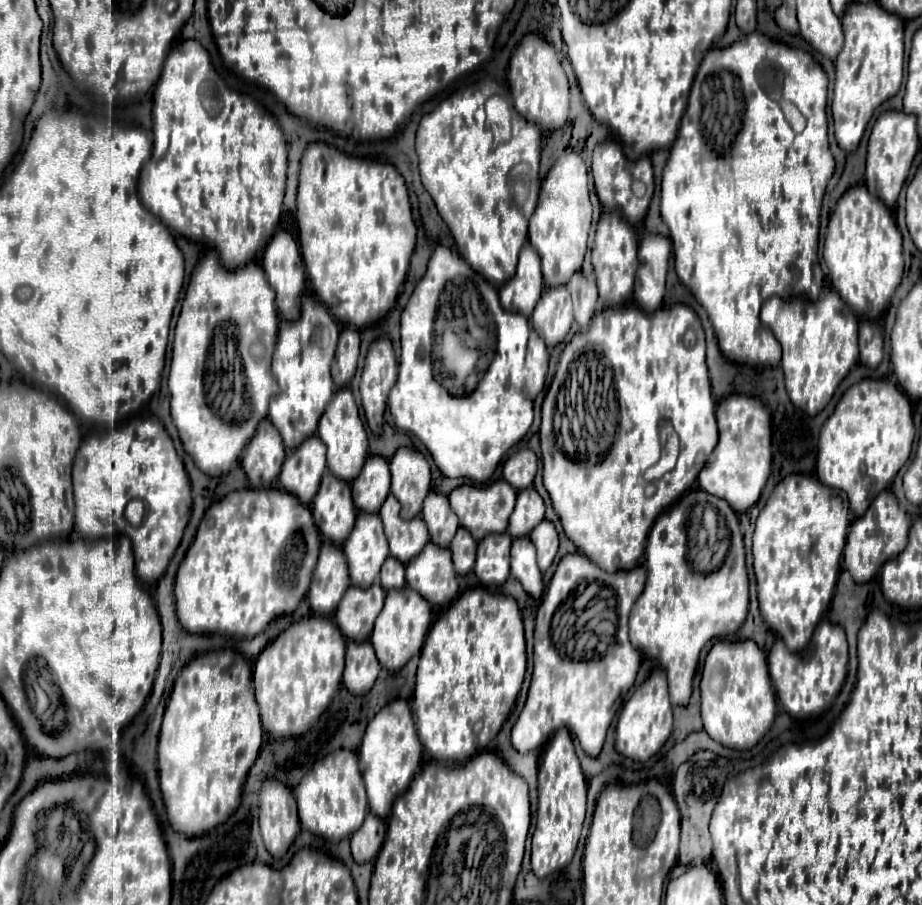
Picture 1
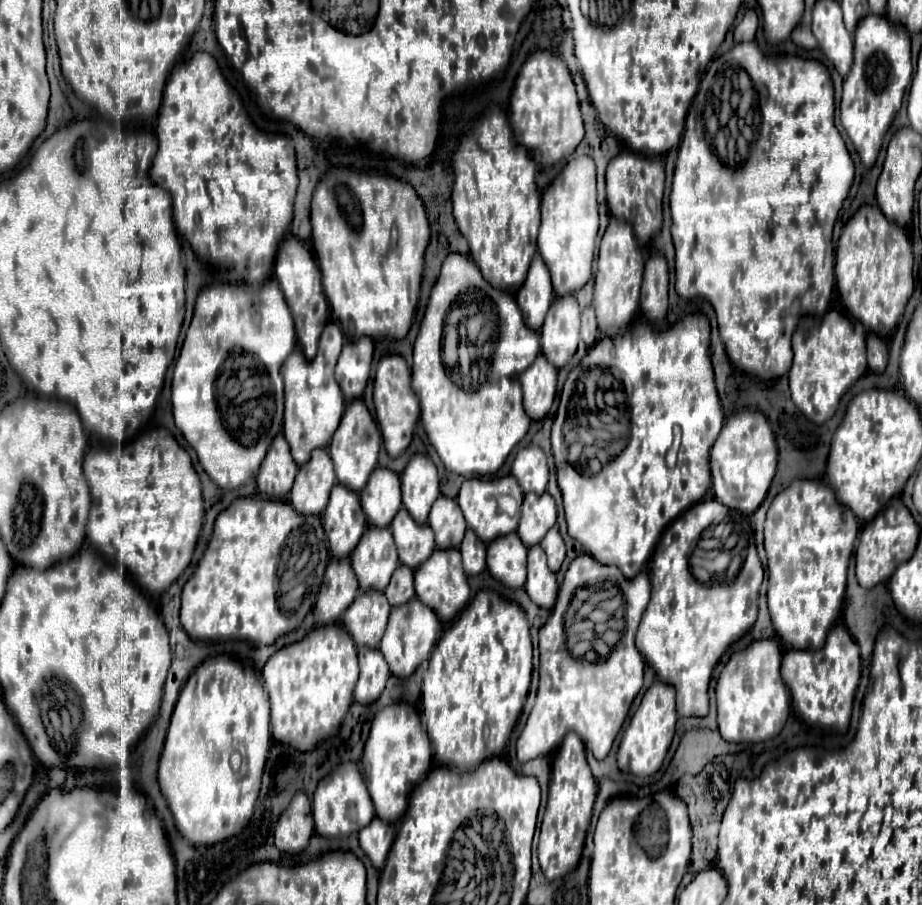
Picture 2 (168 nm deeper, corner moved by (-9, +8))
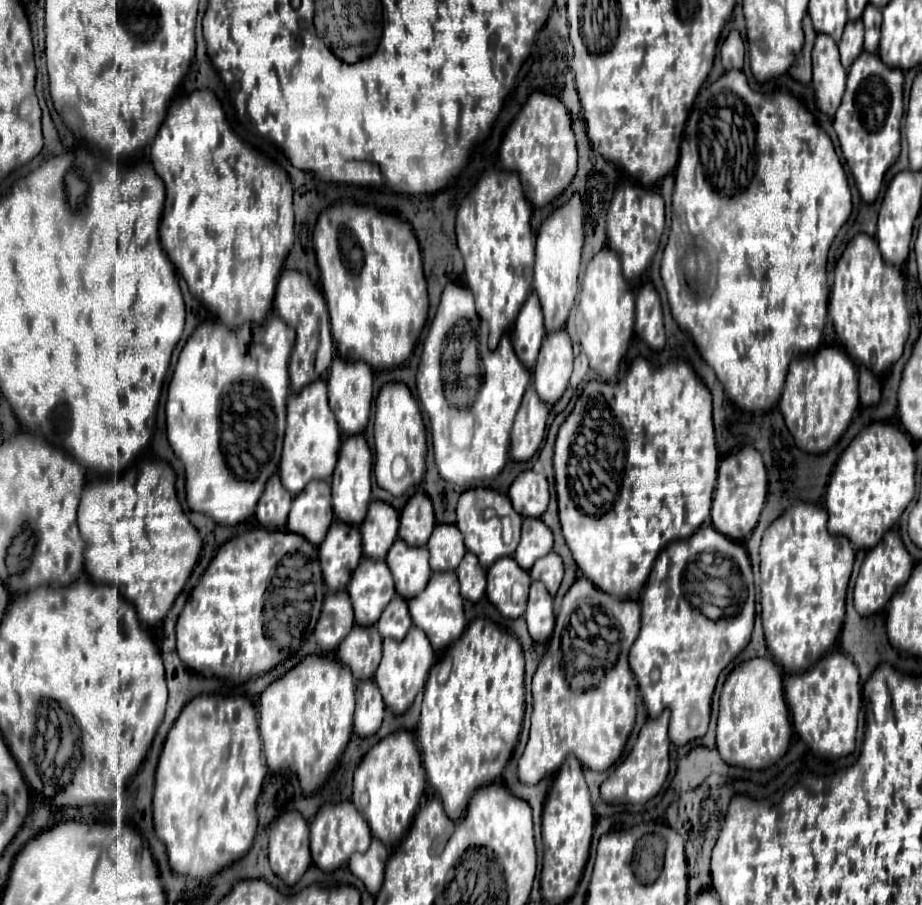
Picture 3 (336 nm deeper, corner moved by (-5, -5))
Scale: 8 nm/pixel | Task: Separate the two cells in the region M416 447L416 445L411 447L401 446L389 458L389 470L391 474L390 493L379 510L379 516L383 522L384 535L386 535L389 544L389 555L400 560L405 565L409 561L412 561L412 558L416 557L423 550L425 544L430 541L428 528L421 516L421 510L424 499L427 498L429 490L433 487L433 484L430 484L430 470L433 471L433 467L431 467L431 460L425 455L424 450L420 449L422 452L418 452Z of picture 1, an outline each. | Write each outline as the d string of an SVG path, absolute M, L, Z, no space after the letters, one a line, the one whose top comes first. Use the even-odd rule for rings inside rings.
M401 446L389 458L390 493L400 502L400 517L409 521L421 515L424 499L433 487L430 484L431 460L424 450L418 452L416 447Z
M389 493L380 507L379 516L389 544L389 555L406 565L423 550L430 538L421 515L411 521L403 520L400 517L400 509L400 502Z

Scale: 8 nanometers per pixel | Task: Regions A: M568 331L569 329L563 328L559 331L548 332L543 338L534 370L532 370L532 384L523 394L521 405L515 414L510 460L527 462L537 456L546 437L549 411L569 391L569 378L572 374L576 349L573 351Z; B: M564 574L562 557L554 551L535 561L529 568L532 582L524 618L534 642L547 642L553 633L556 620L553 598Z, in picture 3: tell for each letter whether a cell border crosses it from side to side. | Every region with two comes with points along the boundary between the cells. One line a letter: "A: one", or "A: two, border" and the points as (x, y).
A: two, border (532, 385), (538, 396), (550, 407)
B: two, border (532, 581), (540, 580), (553, 596)

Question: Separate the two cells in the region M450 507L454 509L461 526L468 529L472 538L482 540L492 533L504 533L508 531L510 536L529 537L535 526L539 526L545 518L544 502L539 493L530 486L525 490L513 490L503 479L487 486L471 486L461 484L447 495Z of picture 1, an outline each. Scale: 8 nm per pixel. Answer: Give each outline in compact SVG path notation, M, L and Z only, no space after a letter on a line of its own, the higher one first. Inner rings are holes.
M503 479L494 482L487 486L471 486L470 484L461 484L454 488L447 498L450 502L450 507L454 509L459 519L461 526L468 529L472 538L476 541L482 540L492 533L504 533L508 529L510 516L516 506L516 497L518 491L513 490L512 486L508 485Z
M533 486L518 491L516 506L508 523L507 531L510 536L529 537L532 530L535 530L535 526L543 522L545 504L542 500Z

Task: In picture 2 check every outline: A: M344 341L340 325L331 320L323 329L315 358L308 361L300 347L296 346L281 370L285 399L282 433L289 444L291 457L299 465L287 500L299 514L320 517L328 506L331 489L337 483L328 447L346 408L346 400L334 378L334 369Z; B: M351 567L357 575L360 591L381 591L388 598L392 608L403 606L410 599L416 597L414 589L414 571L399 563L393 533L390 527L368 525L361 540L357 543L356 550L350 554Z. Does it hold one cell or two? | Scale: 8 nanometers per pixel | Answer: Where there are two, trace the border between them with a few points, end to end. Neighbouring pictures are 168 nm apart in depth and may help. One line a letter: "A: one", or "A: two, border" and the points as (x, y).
A: two, border (327, 448), (318, 446), (309, 455), (309, 459), (299, 467)
B: two, border (400, 564), (392, 572), (384, 592)

